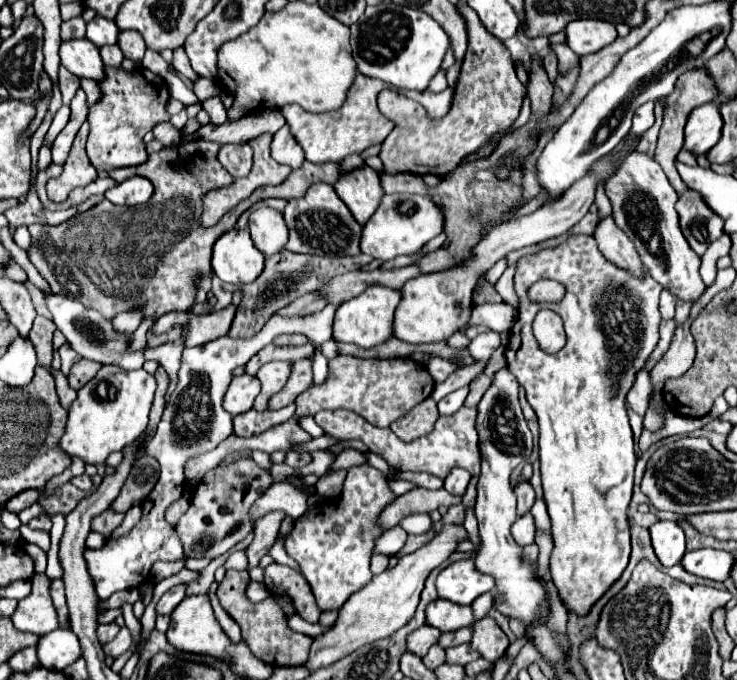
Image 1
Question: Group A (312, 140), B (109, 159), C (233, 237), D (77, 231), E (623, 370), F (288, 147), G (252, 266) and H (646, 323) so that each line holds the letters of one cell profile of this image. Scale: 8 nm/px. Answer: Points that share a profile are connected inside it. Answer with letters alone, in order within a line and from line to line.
A
B
C G
D
E H
F

